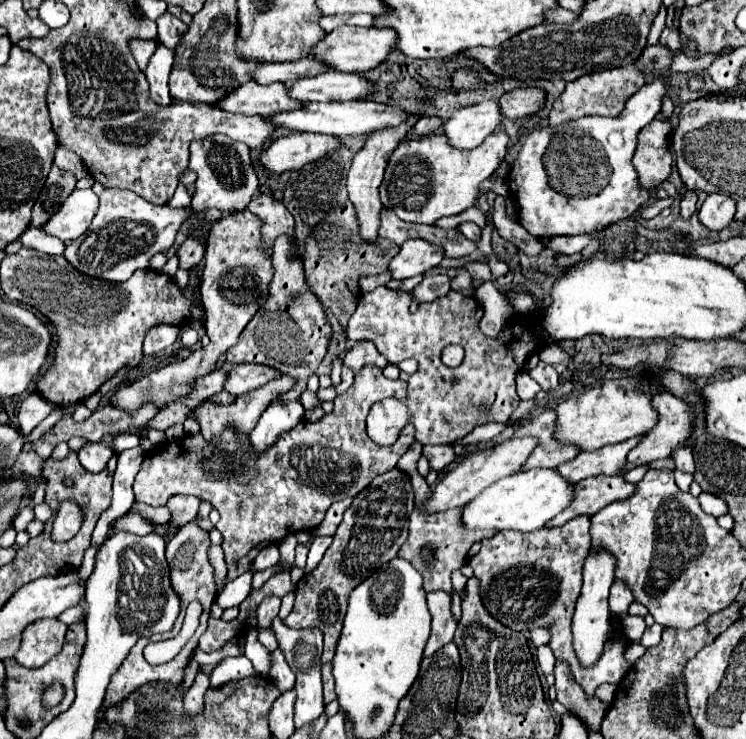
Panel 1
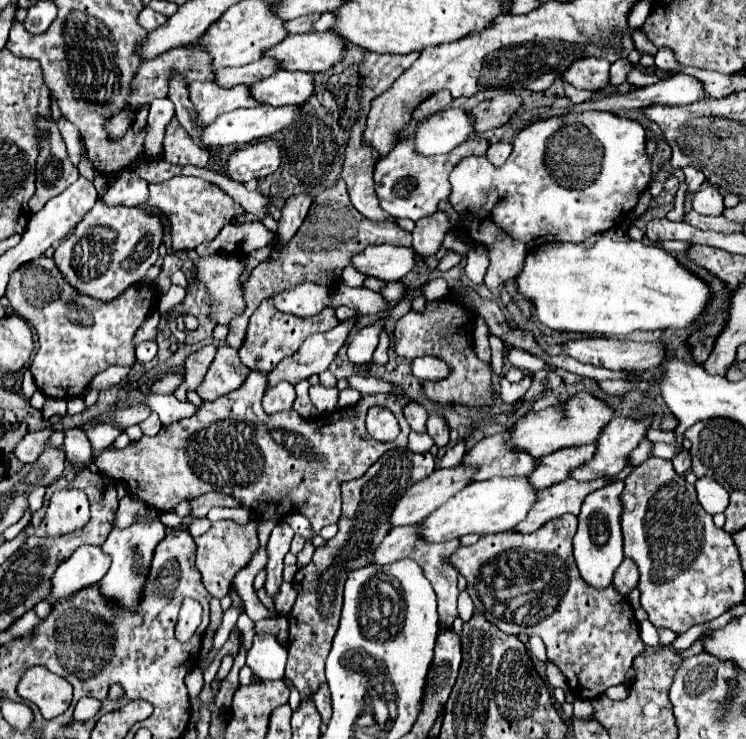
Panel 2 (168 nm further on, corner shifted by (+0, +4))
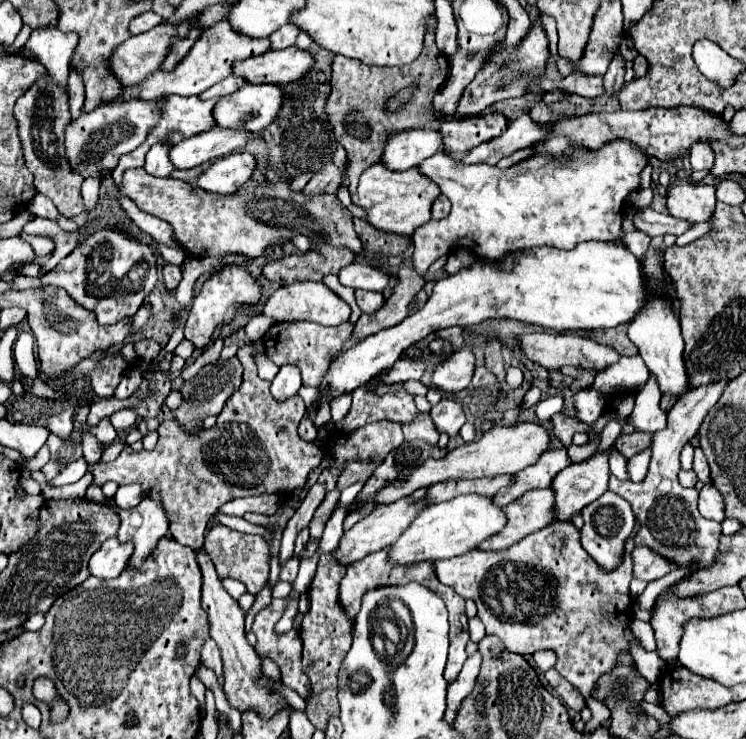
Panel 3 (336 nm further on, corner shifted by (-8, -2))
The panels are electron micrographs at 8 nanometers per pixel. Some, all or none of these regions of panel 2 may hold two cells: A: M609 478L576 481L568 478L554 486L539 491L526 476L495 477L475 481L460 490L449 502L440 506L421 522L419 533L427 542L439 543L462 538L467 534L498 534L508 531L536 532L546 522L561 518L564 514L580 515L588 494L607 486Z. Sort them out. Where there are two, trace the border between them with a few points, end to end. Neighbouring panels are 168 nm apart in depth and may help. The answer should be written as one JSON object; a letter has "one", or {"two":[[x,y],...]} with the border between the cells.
{"A":{"two":[[539,491],[538,501],[515,530]]}}

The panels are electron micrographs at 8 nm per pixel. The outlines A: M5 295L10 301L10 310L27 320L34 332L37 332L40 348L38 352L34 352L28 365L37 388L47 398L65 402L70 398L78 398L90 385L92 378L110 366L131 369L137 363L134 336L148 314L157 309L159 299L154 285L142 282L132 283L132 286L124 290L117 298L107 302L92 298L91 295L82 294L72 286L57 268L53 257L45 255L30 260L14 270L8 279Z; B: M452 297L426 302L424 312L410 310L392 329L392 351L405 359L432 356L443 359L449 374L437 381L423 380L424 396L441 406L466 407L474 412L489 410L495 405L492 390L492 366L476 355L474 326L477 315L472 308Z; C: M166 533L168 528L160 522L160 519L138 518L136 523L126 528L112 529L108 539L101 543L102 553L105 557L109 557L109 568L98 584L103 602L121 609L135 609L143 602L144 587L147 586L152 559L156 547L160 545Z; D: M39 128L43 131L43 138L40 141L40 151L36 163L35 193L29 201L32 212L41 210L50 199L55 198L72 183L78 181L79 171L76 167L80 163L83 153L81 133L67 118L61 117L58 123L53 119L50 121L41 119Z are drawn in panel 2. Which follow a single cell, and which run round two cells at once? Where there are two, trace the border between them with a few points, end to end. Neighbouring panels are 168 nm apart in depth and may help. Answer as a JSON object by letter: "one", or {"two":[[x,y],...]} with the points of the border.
{"A":"one","B":"one","C":"one","D":{"two":[[57,123],[56,125],[64,144],[66,155],[76,166]]}}

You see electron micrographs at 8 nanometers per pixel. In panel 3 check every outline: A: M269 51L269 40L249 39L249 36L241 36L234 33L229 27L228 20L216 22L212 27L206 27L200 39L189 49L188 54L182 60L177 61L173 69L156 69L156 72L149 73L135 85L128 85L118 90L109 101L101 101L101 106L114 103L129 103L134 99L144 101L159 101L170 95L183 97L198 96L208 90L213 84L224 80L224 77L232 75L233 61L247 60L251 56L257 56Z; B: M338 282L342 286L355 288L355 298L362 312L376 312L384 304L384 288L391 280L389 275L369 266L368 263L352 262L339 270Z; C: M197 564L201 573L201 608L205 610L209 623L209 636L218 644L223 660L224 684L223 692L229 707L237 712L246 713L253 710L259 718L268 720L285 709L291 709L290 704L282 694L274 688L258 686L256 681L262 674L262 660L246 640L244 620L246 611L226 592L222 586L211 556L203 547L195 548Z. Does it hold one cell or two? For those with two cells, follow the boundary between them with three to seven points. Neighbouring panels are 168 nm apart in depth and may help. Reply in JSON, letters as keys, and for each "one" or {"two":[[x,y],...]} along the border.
{"A":"one","B":{"two":[[356,289],[370,290],[383,292]]},"C":"one"}

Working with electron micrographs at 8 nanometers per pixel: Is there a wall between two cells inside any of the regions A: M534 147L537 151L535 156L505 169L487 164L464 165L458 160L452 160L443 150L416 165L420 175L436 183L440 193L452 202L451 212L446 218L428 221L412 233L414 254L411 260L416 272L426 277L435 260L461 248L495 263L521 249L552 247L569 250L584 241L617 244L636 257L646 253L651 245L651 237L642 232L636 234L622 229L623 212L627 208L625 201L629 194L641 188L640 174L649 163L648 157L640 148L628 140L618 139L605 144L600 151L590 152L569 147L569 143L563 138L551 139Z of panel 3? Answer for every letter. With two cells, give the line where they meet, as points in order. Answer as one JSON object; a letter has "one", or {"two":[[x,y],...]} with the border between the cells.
{"A":"one"}

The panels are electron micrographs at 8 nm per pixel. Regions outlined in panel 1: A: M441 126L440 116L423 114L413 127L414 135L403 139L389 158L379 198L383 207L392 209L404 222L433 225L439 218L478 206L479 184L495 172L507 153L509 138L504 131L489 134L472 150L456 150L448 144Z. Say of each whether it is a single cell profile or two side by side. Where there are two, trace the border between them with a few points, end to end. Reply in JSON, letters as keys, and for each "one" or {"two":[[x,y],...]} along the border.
{"A":{"two":[[440,131],[427,135],[413,135]]}}

